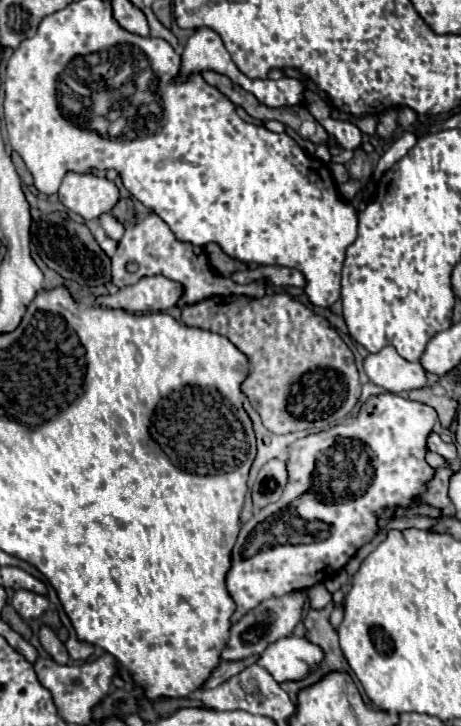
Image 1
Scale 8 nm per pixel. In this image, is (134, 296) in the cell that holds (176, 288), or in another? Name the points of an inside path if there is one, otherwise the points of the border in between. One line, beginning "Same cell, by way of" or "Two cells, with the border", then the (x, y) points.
Same cell, by way of (146, 283)

